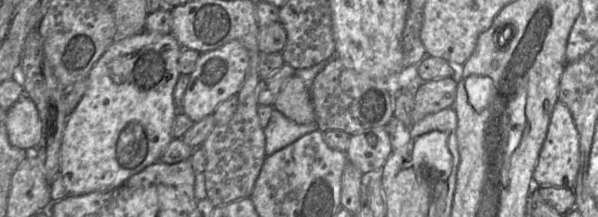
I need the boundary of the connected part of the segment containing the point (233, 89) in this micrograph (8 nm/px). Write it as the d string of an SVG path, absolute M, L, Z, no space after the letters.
M232 40L223 46L201 53L195 69L189 74L189 82L183 97L181 111L193 122L201 121L213 114L217 106L238 94L246 78L250 58L247 49L238 40Z

